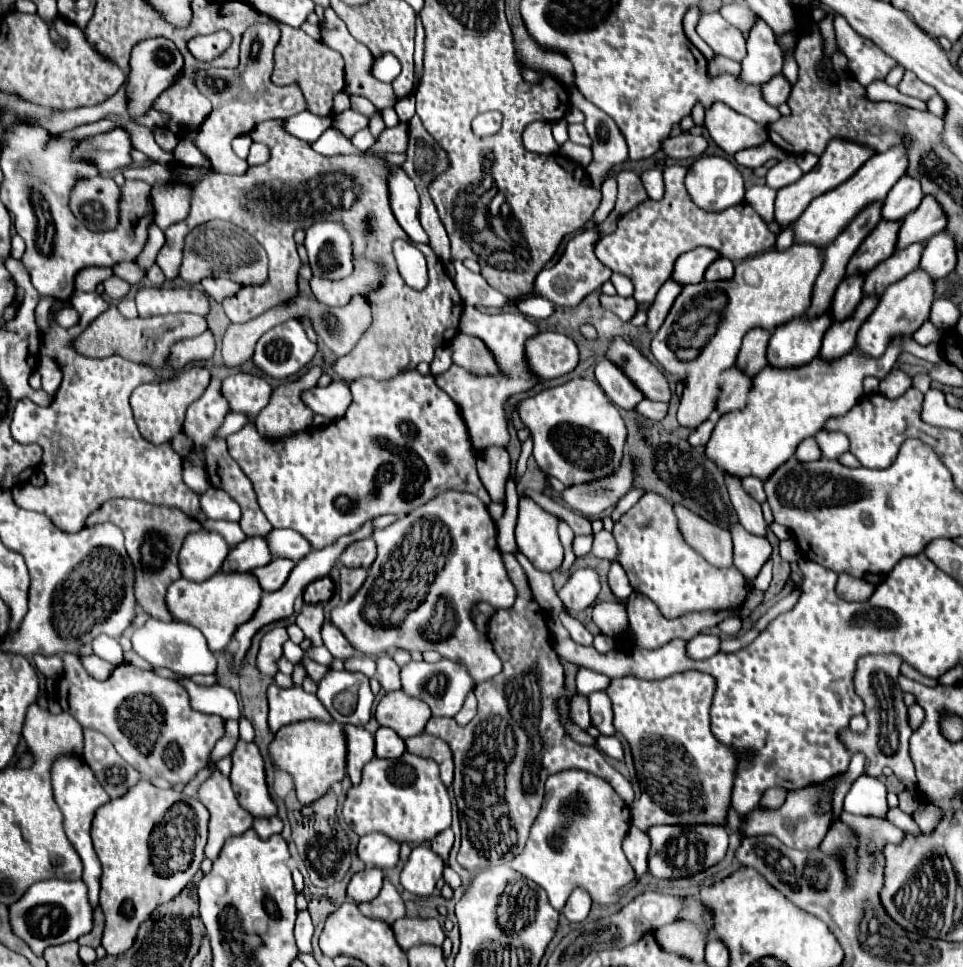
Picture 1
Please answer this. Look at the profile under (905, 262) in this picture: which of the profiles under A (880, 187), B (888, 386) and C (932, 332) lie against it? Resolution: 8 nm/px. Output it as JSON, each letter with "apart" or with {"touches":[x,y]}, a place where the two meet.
{"A":"apart","B":"apart","C":"apart"}

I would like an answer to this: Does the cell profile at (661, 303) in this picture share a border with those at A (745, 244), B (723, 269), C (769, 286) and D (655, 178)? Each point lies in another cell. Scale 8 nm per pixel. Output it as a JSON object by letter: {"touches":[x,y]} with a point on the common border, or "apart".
{"A":{"touches":[659,289]},"B":"apart","C":{"touches":[667,314]},"D":"apart"}

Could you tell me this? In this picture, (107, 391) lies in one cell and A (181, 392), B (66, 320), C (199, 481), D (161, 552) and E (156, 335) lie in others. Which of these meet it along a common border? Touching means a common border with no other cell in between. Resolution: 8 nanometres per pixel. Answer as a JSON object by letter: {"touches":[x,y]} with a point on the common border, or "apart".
{"A":{"touches":[136,419]},"B":{"touches":[63,326]},"C":{"touches":[185,482]},"D":{"touches":[136,498]},"E":{"touches":[121,355]}}

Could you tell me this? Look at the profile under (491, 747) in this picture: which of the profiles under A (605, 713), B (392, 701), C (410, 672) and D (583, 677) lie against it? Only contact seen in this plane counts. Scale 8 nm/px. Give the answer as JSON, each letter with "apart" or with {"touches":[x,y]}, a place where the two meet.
{"A":{"touches":[589,712]},"B":{"touches":[426,723]},"C":{"touches":[442,716]},"D":{"touches":[582,694]}}

